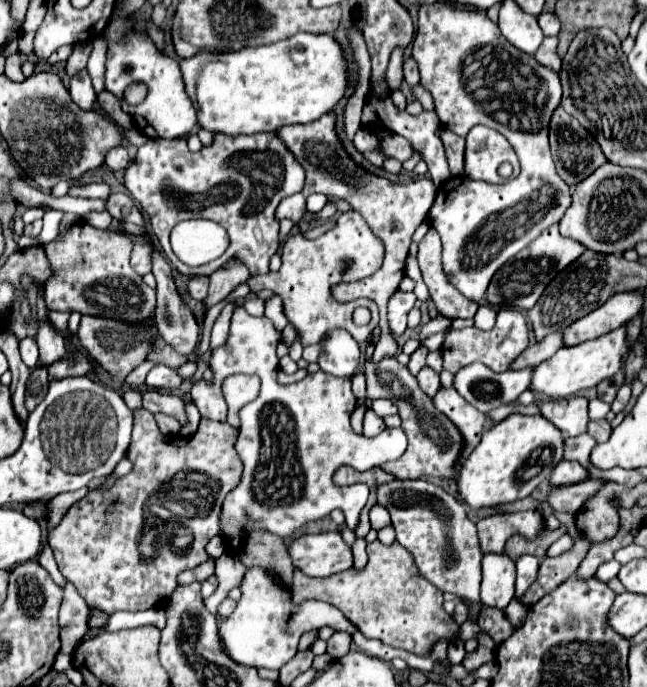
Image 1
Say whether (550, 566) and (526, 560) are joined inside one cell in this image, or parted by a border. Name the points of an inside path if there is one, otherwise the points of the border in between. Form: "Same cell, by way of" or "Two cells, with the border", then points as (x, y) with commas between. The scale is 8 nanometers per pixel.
Two cells, with the border (520, 600), (520, 598), (523, 598), (524, 592), (527, 592), (529, 587), (536, 581), (540, 560)

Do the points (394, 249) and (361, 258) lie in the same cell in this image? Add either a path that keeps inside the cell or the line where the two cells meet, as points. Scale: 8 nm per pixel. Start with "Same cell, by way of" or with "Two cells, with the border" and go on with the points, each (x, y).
Two cells, with the border (369, 228), (373, 231), (375, 237), (381, 239), (383, 247), (385, 247), (383, 264), (376, 273), (365, 277), (362, 281), (345, 281)

